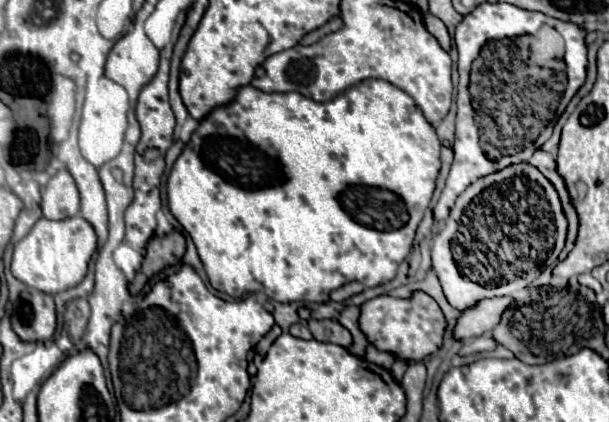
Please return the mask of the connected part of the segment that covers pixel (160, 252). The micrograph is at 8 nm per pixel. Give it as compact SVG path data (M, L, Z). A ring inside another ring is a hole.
M172 231L172 233L162 235L162 237L152 237L148 247L146 247L142 267L136 273L134 281L128 285L130 293L132 295L140 293L152 275L160 273L164 267L180 263L184 249L186 249L186 241L184 241L184 235L180 231Z

